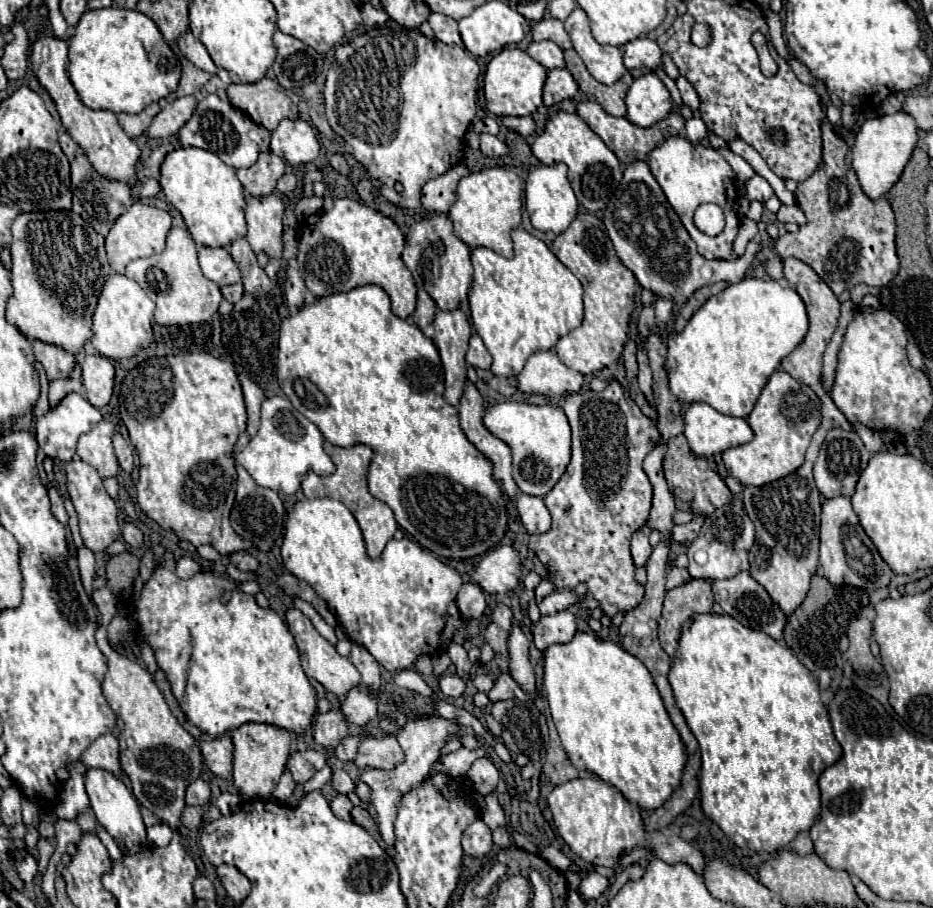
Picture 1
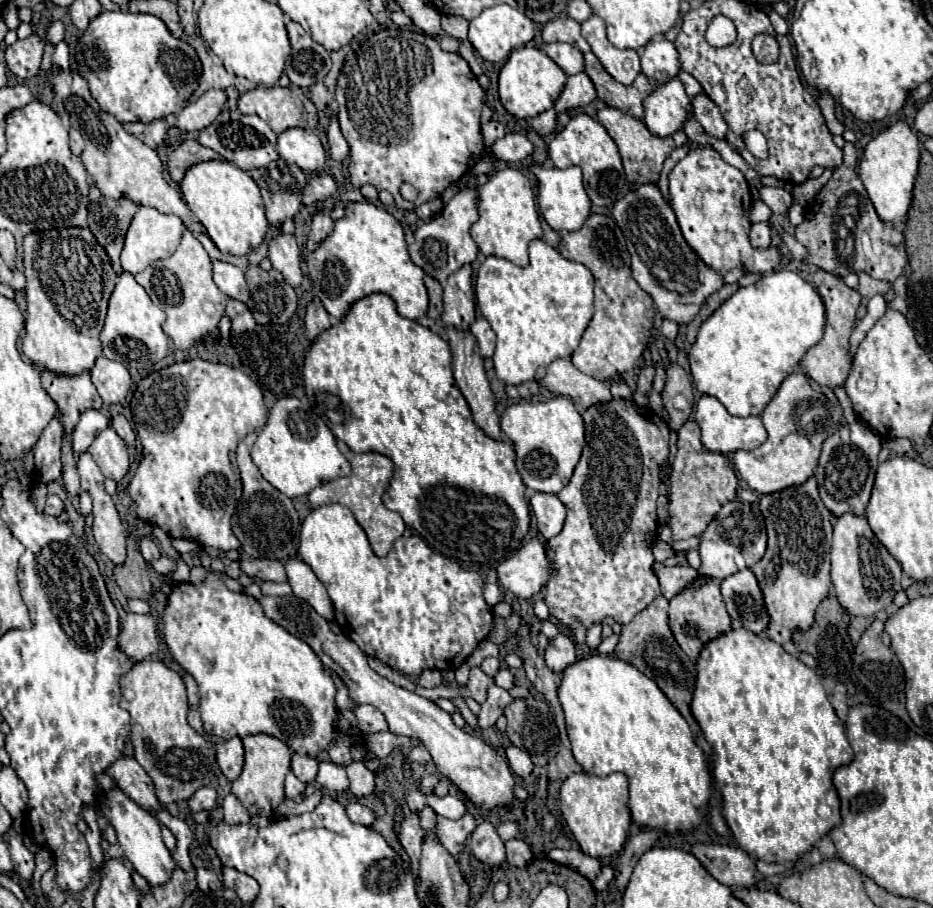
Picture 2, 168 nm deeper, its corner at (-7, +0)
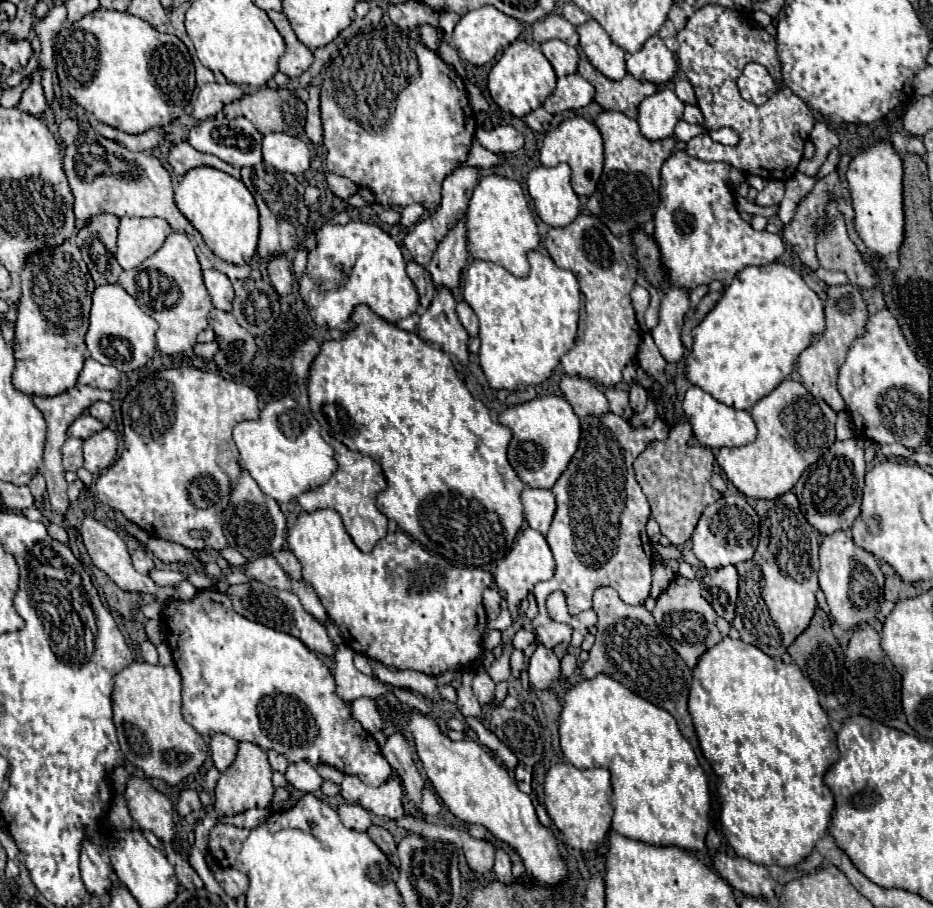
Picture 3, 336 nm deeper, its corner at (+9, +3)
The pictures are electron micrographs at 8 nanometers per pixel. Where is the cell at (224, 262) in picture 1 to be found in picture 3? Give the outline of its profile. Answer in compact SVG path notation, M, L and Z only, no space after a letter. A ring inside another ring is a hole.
M204 269L204 283L212 297L214 307L220 307L222 311L230 311L234 299L234 289L230 279L216 269Z

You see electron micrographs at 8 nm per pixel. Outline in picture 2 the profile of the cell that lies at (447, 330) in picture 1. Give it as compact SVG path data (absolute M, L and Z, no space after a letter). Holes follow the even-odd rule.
M464 264L452 272L444 284L444 326L468 330L476 318L474 290L472 290L472 266Z

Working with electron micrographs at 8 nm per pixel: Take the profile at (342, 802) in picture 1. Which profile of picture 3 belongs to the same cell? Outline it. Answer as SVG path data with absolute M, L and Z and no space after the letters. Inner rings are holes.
M342 803L338 805L338 815L340 821L348 827L348 829L356 829L356 831L366 831L372 825L370 813L354 803Z

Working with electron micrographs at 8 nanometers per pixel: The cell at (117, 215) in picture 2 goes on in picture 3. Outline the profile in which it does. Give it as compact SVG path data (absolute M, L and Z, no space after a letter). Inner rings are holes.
M100 213L84 223L74 235L74 243L80 247L82 259L96 285L116 283L122 271L114 257L116 231L118 217L112 213Z

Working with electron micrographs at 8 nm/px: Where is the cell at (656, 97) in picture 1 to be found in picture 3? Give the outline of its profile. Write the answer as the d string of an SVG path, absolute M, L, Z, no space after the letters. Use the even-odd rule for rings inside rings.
M660 87L654 95L646 97L640 107L638 107L638 125L640 125L640 131L646 139L652 139L652 141L658 141L658 139L666 139L666 137L672 137L674 135L674 127L676 123L682 119L682 113L684 113L684 103L676 97L676 93L672 91L672 87Z

